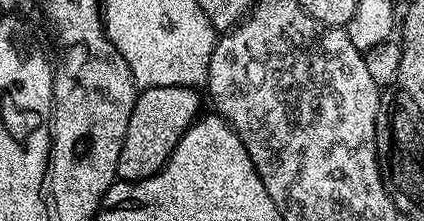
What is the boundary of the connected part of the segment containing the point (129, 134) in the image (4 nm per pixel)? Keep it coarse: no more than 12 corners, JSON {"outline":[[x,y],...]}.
{"outline":[[196,88],[143,89],[116,174],[145,180],[164,167],[201,115]]}

